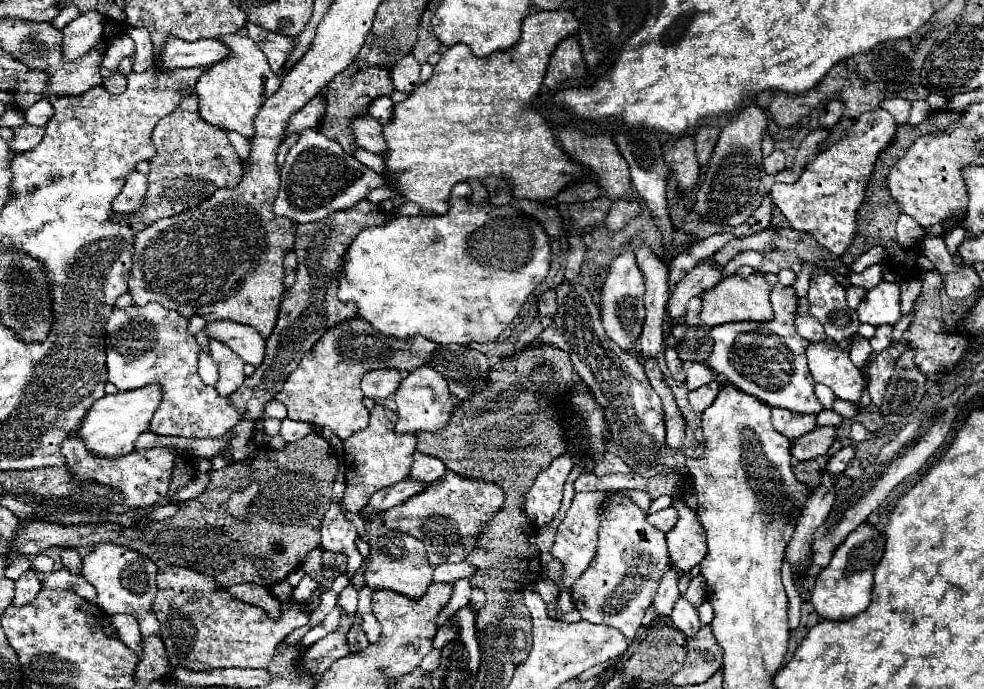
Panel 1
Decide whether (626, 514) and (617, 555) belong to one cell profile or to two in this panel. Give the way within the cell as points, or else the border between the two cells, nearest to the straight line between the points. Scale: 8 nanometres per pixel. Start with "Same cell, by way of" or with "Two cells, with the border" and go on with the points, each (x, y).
Same cell, by way of (619, 534)

